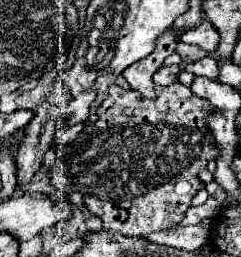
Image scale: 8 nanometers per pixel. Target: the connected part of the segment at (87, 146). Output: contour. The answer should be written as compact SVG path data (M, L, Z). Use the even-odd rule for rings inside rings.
M178 81L168 87L158 85L156 99L146 99L138 91L124 91L118 85L110 85L108 97L96 109L96 123L86 125L70 145L56 149L56 163L48 171L50 179L60 191L70 187L70 191L80 193L88 211L102 219L104 229L134 237L170 229L184 219L194 195L204 189L198 173L206 169L208 161L214 161L220 153L214 135L206 125L210 111L212 107L206 103L206 99L198 99L190 87Z

